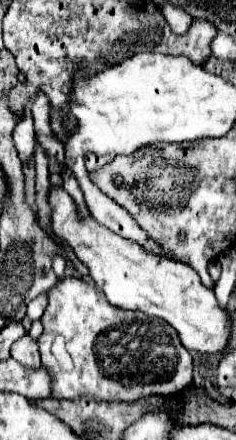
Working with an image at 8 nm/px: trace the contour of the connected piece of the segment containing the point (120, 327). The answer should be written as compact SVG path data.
M63 278L61 282L57 282L49 292L49 306L41 318L43 322L43 334L39 336L39 352L41 352L41 364L51 372L53 376L53 396L57 398L75 398L75 396L93 396L99 400L123 400L123 402L135 402L139 398L149 398L149 396L159 396L159 394L171 394L171 392L181 392L183 388L187 388L193 380L193 360L191 354L183 348L183 344L179 342L179 336L175 334L175 328L169 326L167 322L159 320L159 318L151 318L143 312L127 312L127 310L115 310L107 298L103 298L103 290L99 290L99 286L95 286L93 282L87 280L79 280L79 278Z

